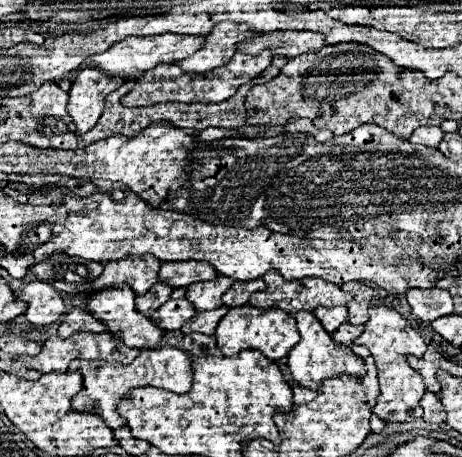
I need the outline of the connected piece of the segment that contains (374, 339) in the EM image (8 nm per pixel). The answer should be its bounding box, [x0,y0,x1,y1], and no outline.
[355,306,427,422]

